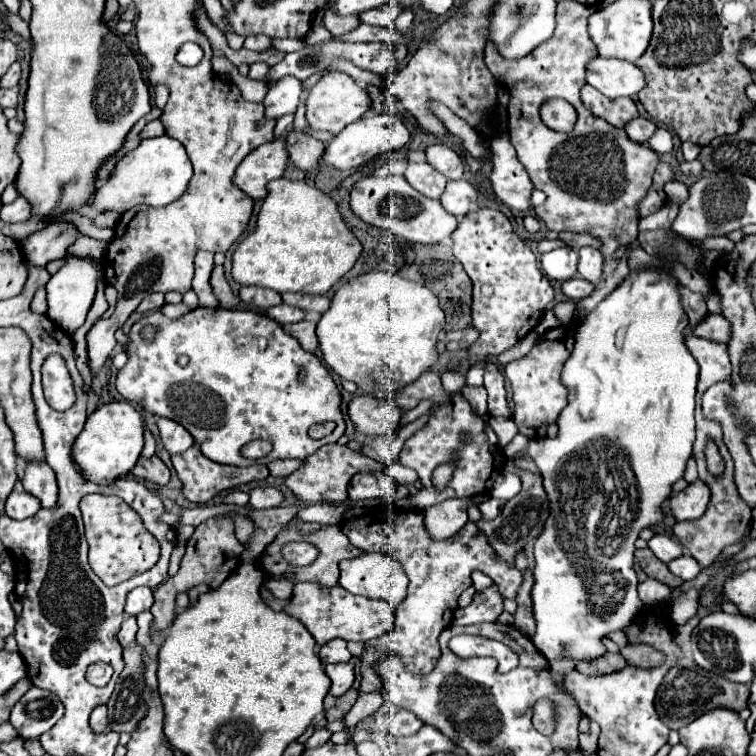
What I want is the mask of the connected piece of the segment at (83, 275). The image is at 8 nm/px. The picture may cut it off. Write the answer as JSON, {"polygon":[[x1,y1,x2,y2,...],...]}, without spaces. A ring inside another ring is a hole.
{"polygon":[[69,257,67,265,63,265,47,283,47,317,67,333,73,333,85,323,85,315,93,303,97,279,101,277,101,267,95,267,91,261,91,257]]}

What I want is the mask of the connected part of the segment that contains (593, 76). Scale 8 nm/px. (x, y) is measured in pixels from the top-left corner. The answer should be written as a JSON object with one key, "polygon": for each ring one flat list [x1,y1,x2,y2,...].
{"polygon":[[597,57,587,67,587,83,609,99,635,97,645,87,641,69,629,61]]}

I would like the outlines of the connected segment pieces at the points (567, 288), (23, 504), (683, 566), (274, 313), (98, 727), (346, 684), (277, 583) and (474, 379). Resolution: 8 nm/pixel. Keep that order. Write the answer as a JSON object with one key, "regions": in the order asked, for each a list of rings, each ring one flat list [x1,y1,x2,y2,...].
{"regions":[[[573,277,573,279,569,279,569,281,563,283,563,293,571,301,579,301,579,299,589,297,593,293,593,289,595,289,595,285,589,283,589,281,585,281,585,279,581,279,581,277]],[[13,491,7,499,7,505,5,505,5,513,13,519,33,517,39,509,41,509,39,499,27,491]],[[683,555,683,557,677,557,669,563,669,569,673,575,685,579,685,581,691,581,699,575,701,571,701,565,691,557,691,555]],[[281,303,281,305,273,307,273,309,267,309,267,315,271,319,275,319,277,323,281,323,281,325,285,325,285,323,297,323,297,321,303,321,305,319,305,313,301,309,289,307,285,303]],[[105,705,97,707,93,713,91,713,91,721,89,721,91,729,95,733,109,733,109,719,107,719,107,709]],[[333,663,325,667,329,679,331,679,331,689,329,693,339,697,343,695,351,685,353,685,353,663]],[[270,579,266,583,266,588,279,599,289,599,293,593,294,584,291,581,281,579]],[[473,365,473,367,465,373,465,385,467,385,467,387,483,385,483,369,481,369,481,365]]]}

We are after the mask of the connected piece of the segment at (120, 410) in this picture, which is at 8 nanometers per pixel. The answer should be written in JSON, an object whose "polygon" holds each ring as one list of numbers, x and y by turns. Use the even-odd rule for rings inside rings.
{"polygon":[[127,401,105,403,87,417,85,429,81,431,73,445,73,457,79,469,85,473,85,477,89,477,89,481,109,485,109,481,115,481,117,477,129,473,135,467,145,445,143,433,145,433,143,417,131,403]]}

